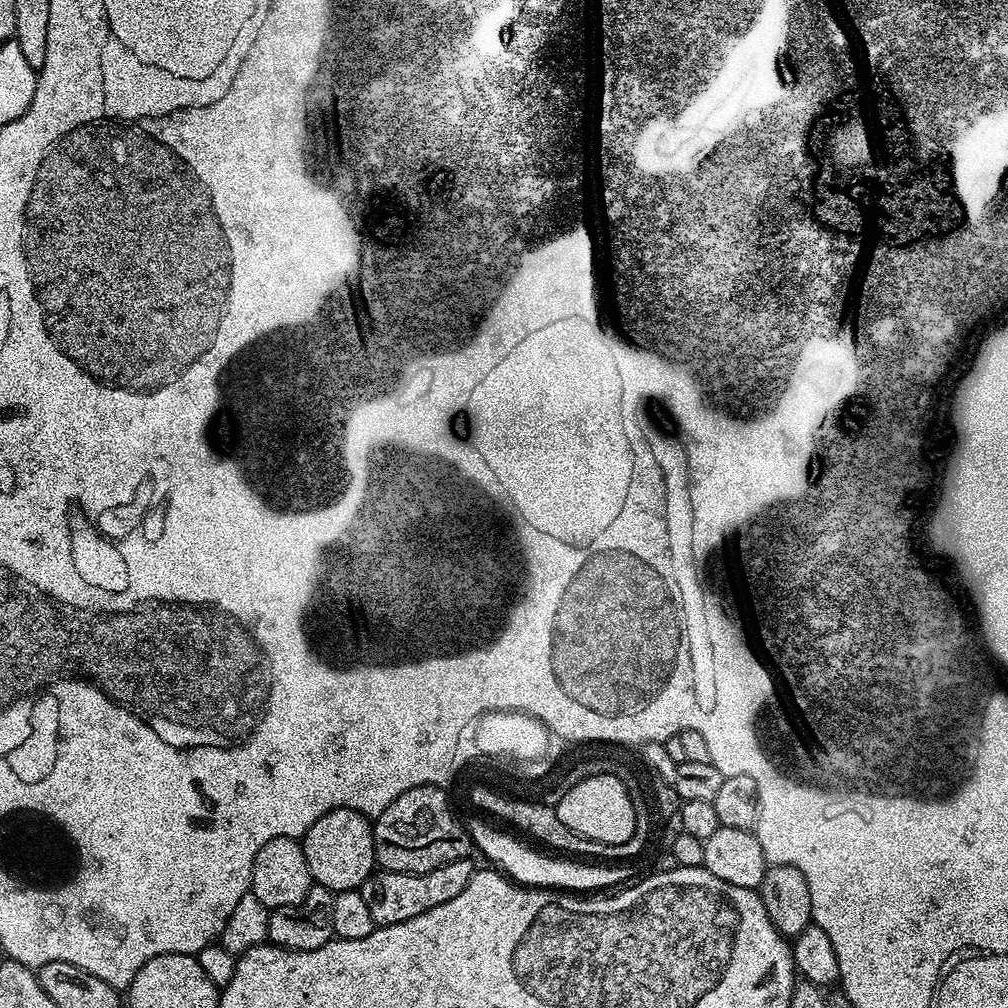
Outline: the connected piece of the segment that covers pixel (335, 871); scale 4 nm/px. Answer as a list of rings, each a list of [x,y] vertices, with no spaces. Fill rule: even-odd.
[[[339,808],[338,810],[330,810],[330,814],[322,814],[322,818],[318,818],[318,822],[314,822],[314,826],[310,826],[310,830],[302,837],[305,858],[309,864],[309,872],[313,881],[326,886],[334,894],[354,892],[363,886],[377,867],[372,826],[373,821],[369,817],[349,808]]]

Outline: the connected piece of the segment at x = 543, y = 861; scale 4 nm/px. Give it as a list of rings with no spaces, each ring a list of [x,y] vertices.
[[[476,819],[480,820],[467,821],[466,824],[473,849],[477,853],[480,851],[492,863],[489,865],[495,866],[503,875],[521,886],[567,890],[572,894],[592,894],[597,890],[615,889],[627,881],[624,880],[628,876],[627,870],[624,869],[627,867],[617,866],[612,862],[581,862],[576,858],[561,858],[559,855],[549,854],[547,851],[525,842],[519,835],[513,834],[487,819]]]

